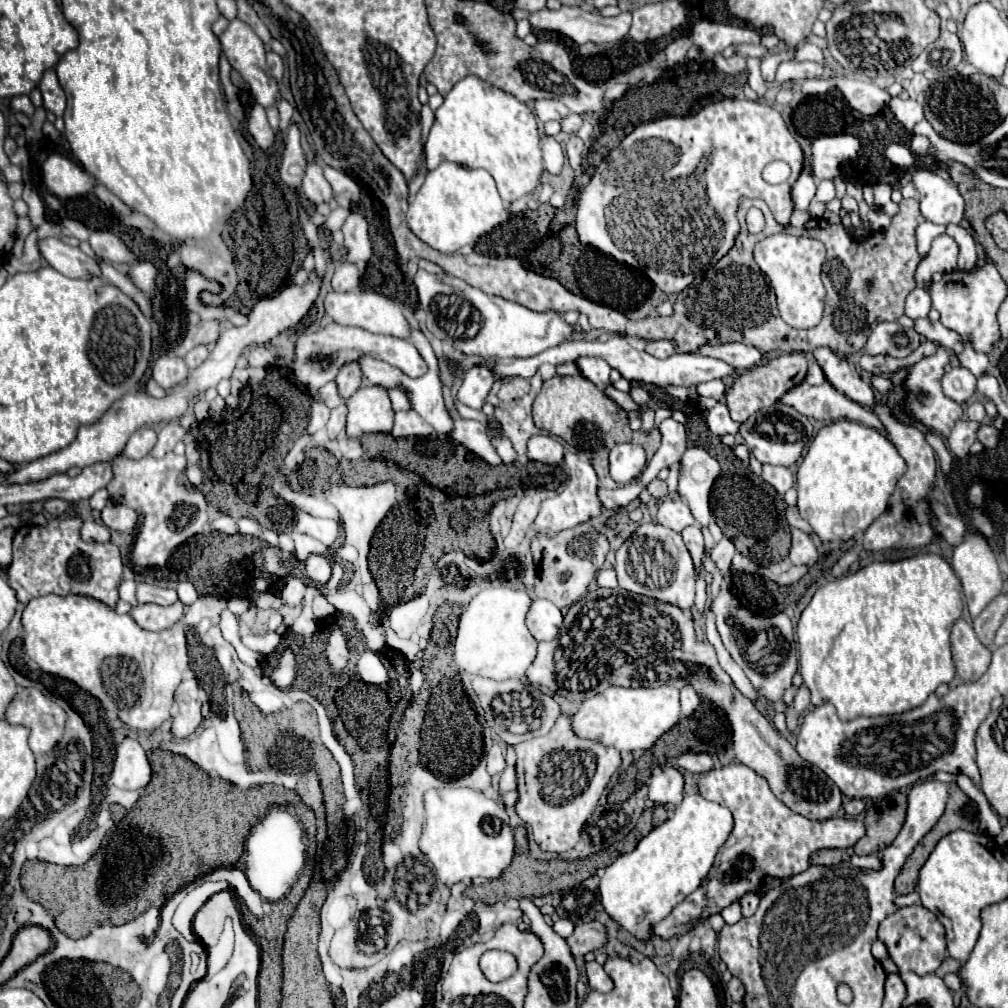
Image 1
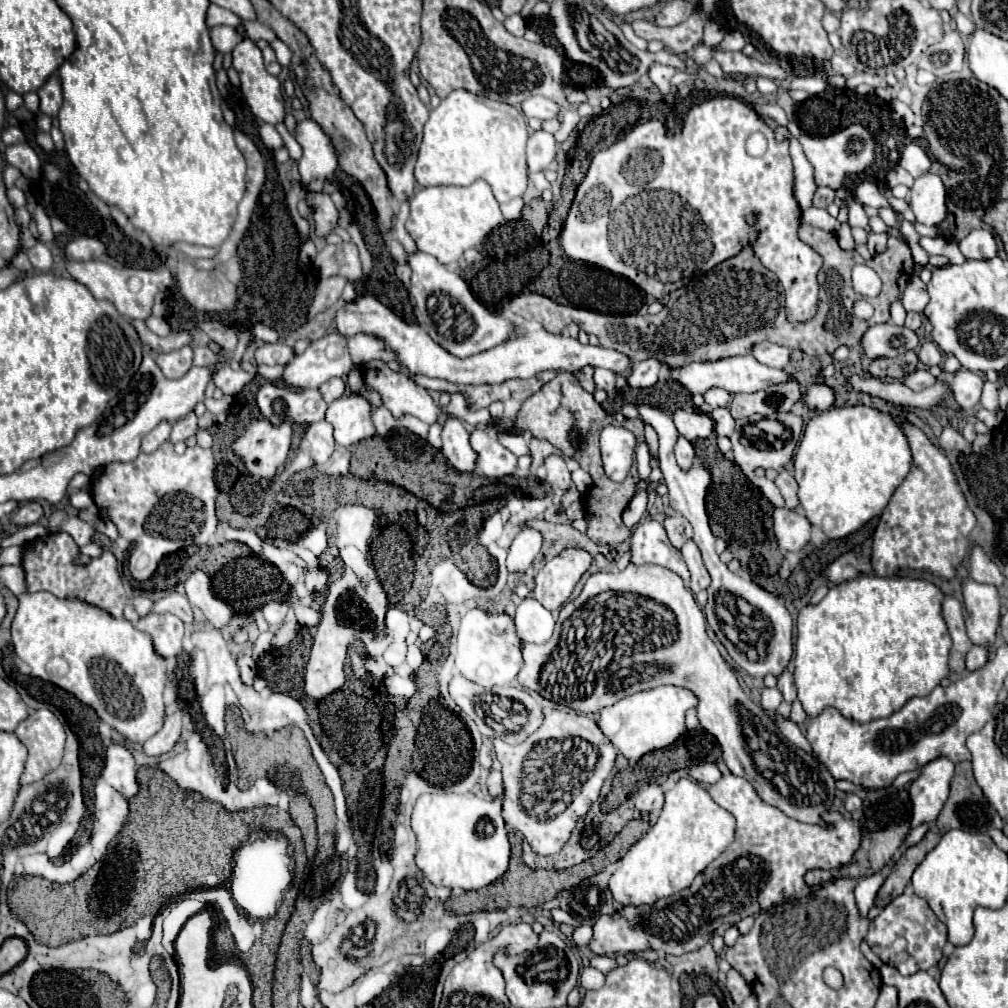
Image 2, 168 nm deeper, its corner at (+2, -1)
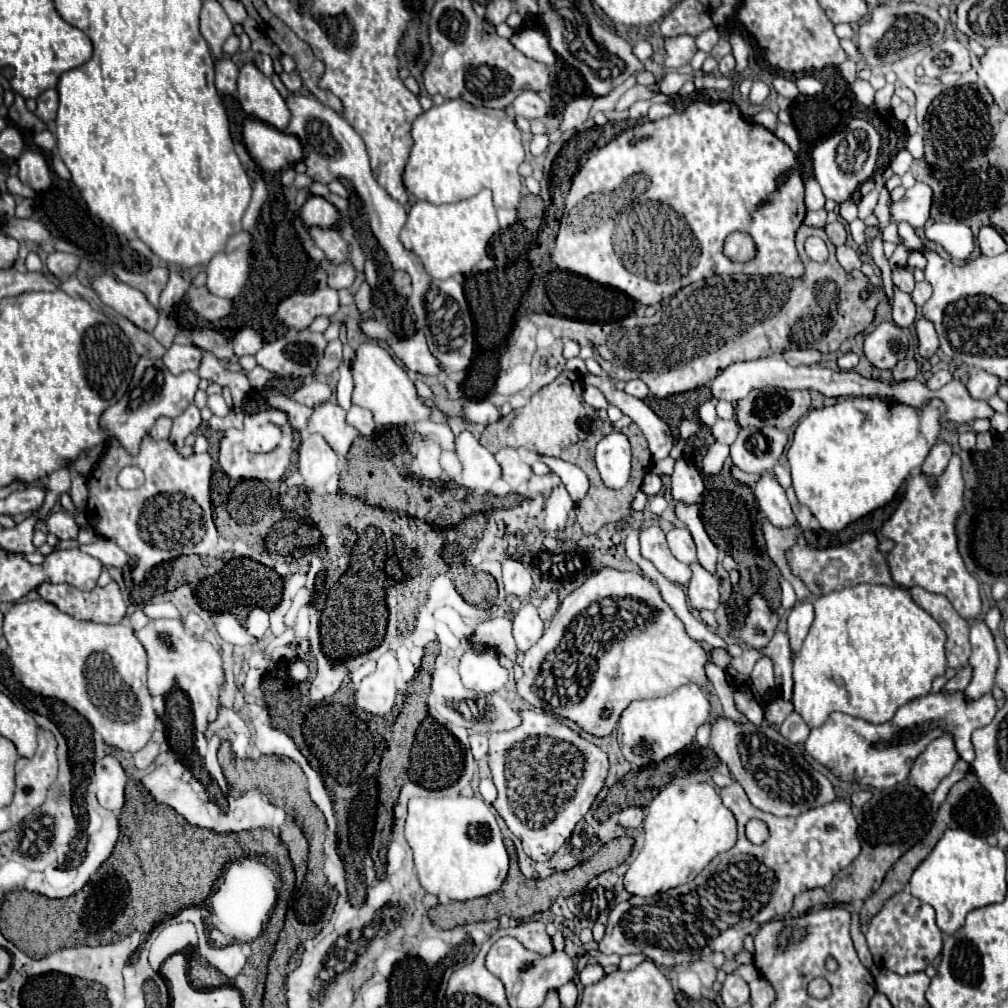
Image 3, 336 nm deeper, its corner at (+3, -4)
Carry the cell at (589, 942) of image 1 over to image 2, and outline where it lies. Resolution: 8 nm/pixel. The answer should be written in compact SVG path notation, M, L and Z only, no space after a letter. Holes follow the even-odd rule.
M722 776L716 784L708 788L708 794L716 804L728 810L736 818L736 838L734 842L702 872L694 878L692 886L656 902L654 906L624 906L620 912L612 916L600 916L594 924L594 936L588 948L600 956L614 956L626 952L640 952L640 950L662 950L666 954L686 954L700 946L704 946L714 932L724 934L724 930L744 916L752 916L760 910L766 910L778 902L794 898L802 890L804 874L812 868L838 868L850 858L854 858L856 850L860 848L860 824L858 820L846 820L838 812L826 812L826 826L802 824L794 818L788 818L782 810L766 804L754 790L754 786L742 776Z

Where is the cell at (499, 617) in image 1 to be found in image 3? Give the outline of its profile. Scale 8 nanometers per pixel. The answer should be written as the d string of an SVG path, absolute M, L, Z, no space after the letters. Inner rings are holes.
M467 649L459 663L459 675L467 689L485 695L485 693L499 691L507 683L509 671L501 667L495 657Z

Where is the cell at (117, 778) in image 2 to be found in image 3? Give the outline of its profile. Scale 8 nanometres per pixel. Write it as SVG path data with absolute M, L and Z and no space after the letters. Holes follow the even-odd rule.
M107 755L95 763L93 781L97 783L99 805L109 811L121 811L127 777L121 763L113 755Z

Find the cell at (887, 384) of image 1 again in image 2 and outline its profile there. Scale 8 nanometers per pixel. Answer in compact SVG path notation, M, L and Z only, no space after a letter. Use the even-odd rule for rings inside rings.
M916 370L916 372L908 374L908 376L902 380L902 384L908 386L910 390L918 392L918 390L924 390L924 388L936 384L936 378L934 378L928 370Z

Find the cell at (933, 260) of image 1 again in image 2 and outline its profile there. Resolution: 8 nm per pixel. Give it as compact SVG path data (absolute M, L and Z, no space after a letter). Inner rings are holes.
M972 230L966 238L956 242L960 252L972 260L988 260L996 256L996 240L990 230Z

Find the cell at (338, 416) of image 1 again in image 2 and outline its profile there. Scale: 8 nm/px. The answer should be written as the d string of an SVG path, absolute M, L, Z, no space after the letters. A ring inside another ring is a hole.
M320 420L320 422L314 422L308 426L306 430L306 442L310 446L310 456L322 464L326 462L332 452L334 452L334 436L332 436L334 428L326 422L326 420Z

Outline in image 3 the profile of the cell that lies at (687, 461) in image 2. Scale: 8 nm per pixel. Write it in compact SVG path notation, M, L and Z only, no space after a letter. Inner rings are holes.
M685 459L677 461L675 471L671 475L671 481L673 481L671 483L671 497L677 503L685 503L685 505L697 503L697 499L701 497L701 493L705 489L697 467Z

